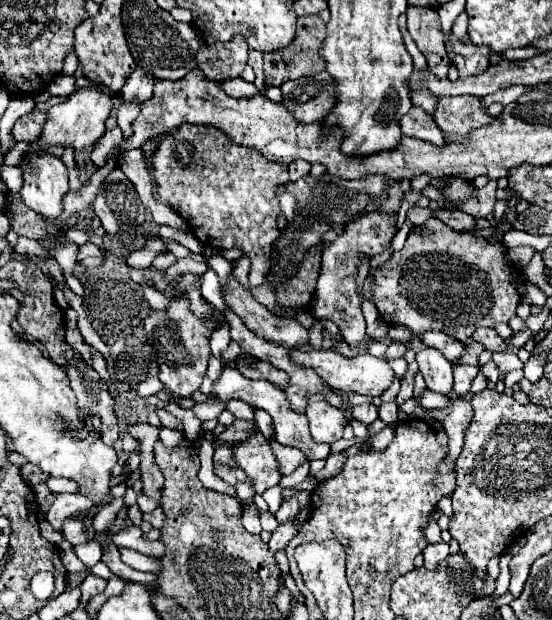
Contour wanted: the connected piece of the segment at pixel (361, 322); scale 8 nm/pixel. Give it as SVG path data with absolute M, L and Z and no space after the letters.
M395 181L389 189L387 189L387 199L381 201L381 207L373 213L365 213L359 219L351 221L345 231L325 247L323 261L321 261L321 275L317 279L317 289L315 289L315 299L313 299L313 307L311 313L321 317L321 319L329 319L333 321L343 339L347 341L349 347L359 347L365 343L367 333L365 333L365 317L361 311L361 297L357 293L357 283L355 283L355 275L359 271L359 263L363 261L363 257L373 259L377 255L381 255L385 251L385 245L391 243L395 231L397 231L397 211L401 207L401 199L403 199L403 191L401 191L401 181Z

